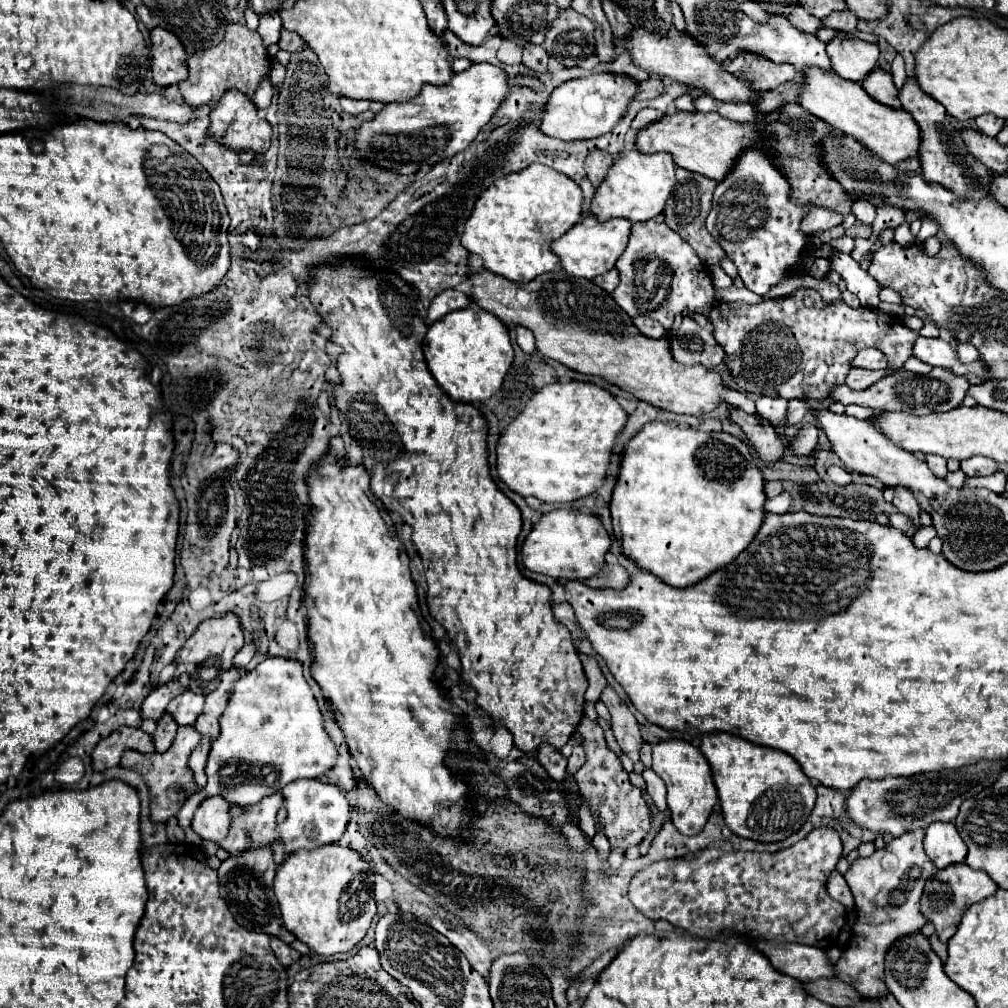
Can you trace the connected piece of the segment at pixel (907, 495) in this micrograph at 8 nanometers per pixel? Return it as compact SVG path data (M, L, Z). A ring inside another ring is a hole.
M897 488L895 490L895 500L893 500L895 508L901 510L913 526L921 526L919 522L919 514L921 514L921 508L917 504L917 500L911 496L911 492L907 492L907 488Z

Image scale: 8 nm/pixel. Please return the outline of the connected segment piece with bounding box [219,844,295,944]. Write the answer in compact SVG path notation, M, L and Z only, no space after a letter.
M253 846L243 850L241 854L229 856L227 860L221 862L219 866L219 886L221 886L221 896L227 900L227 906L231 908L233 916L243 924L245 928L251 928L255 932L267 932L271 936L277 936L285 942L293 942L295 936L289 932L283 922L281 922L281 912L279 904L273 894L273 882L265 880L277 870L277 864L273 862L273 850L269 846Z

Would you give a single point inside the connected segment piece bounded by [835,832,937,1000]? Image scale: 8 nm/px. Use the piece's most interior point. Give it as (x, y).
(887, 886)

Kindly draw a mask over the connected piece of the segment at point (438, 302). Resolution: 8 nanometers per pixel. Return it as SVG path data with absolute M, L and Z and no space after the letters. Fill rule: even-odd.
M445 290L445 292L441 292L439 296L435 296L435 300L431 302L427 318L429 318L431 322L435 322L435 320L443 318L445 314L449 314L449 312L453 312L453 310L471 308L471 306L475 306L475 304L473 304L471 296L467 296L465 292L461 292L461 290Z

